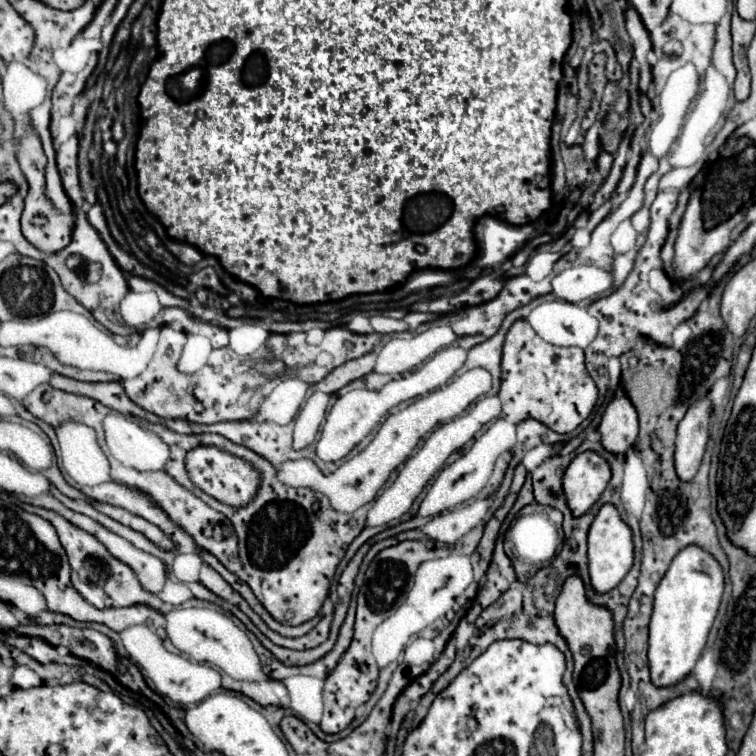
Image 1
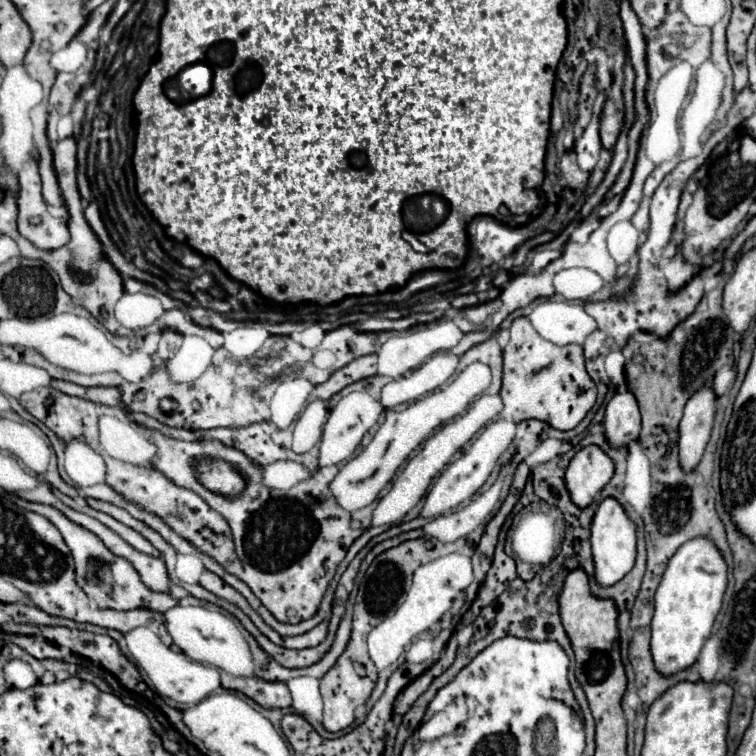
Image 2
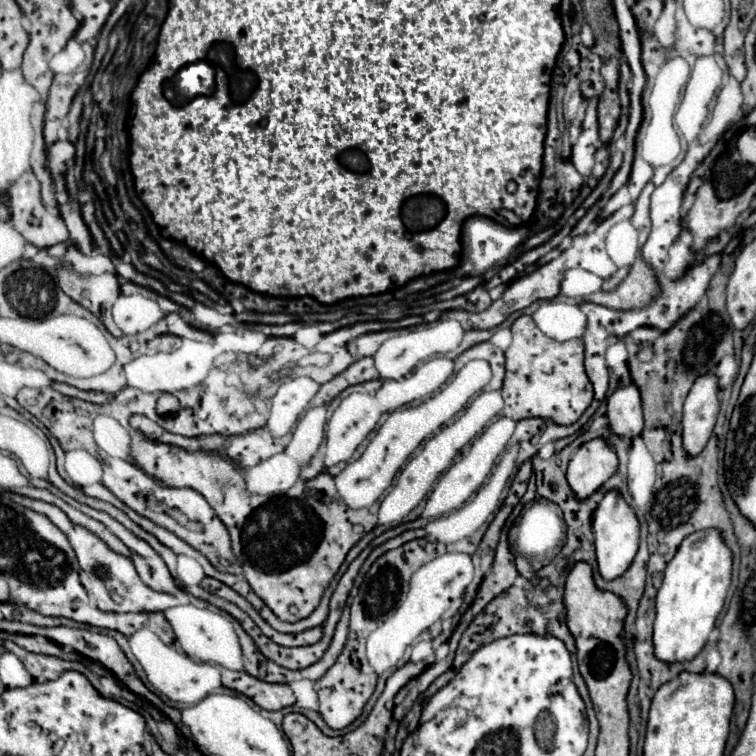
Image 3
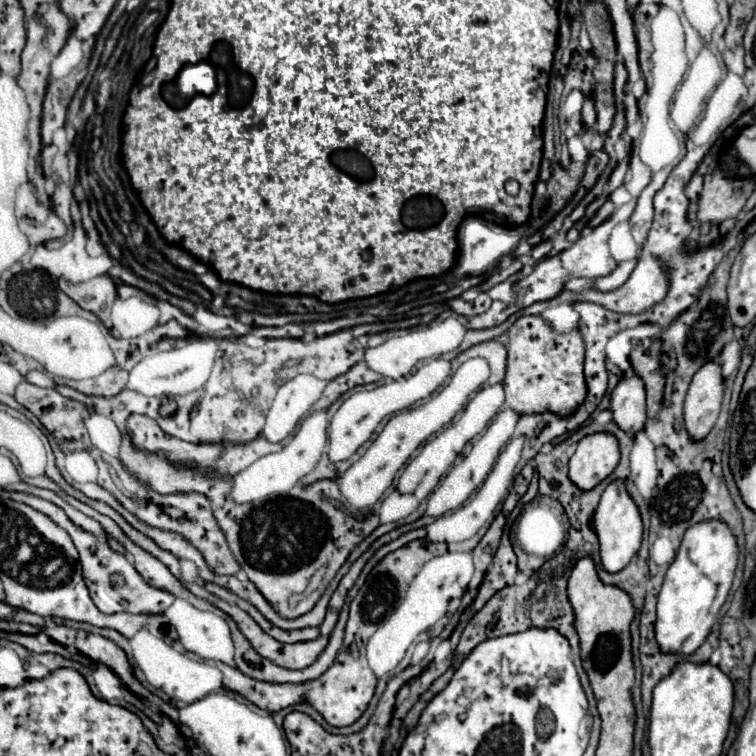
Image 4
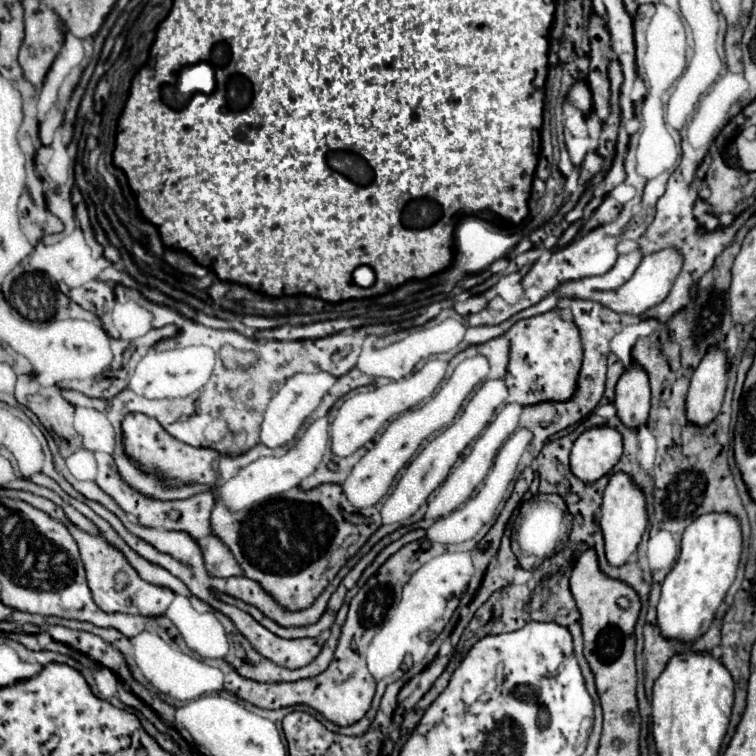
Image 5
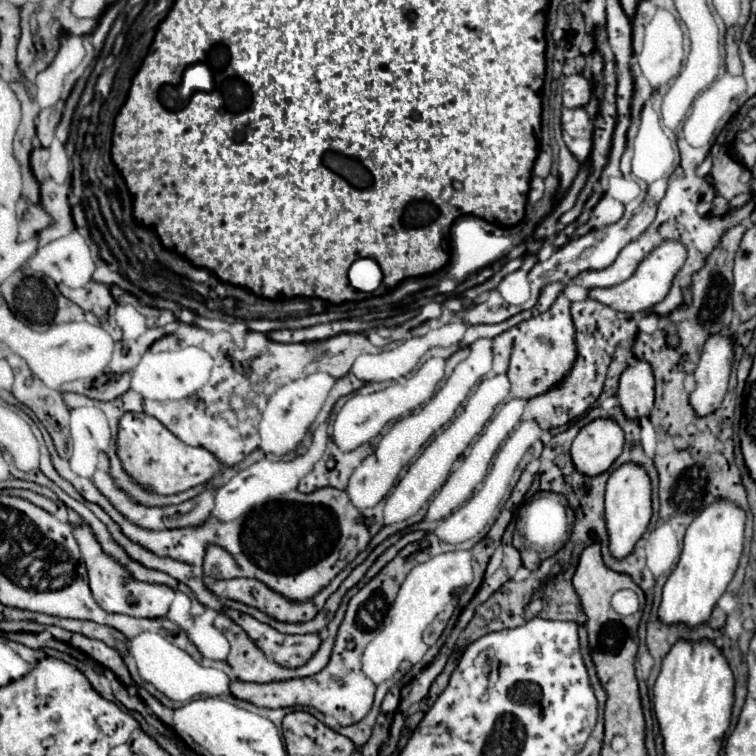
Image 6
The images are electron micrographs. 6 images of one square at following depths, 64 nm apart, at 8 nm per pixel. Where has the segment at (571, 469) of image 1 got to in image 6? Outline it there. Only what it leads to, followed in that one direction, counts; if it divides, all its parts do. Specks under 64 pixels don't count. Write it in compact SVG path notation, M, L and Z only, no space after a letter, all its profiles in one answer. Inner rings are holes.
M594 420L584 426L572 444L572 462L584 476L598 476L606 472L620 456L624 446L624 432L612 420Z

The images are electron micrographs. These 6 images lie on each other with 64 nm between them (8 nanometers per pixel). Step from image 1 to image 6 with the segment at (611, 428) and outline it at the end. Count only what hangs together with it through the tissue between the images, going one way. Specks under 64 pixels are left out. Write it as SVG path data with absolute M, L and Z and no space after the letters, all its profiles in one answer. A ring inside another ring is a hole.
M638 360L622 372L616 398L628 420L640 420L650 414L654 404L654 376L648 362Z

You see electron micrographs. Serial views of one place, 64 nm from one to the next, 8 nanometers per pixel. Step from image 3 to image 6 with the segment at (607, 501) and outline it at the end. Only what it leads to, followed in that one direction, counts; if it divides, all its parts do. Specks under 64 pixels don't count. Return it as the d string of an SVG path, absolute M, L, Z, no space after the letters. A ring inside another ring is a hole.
M624 464L610 474L606 484L606 504L604 504L604 520L608 530L608 548L612 558L626 558L636 542L646 532L652 518L652 500L650 500L650 478L644 468L632 468L632 464Z

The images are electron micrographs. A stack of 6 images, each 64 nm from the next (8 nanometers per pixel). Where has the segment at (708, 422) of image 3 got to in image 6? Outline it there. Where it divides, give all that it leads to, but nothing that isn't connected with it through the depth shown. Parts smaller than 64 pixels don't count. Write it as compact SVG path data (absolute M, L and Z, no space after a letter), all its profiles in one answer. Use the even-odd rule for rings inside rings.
M720 334L710 336L704 344L704 352L694 370L696 388L690 394L690 406L696 416L708 416L720 408L734 360L734 344Z

